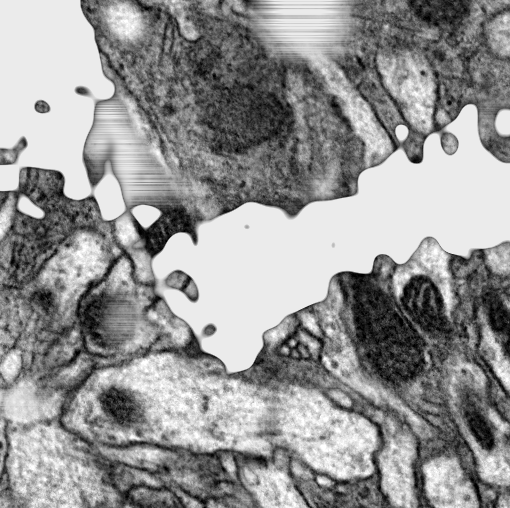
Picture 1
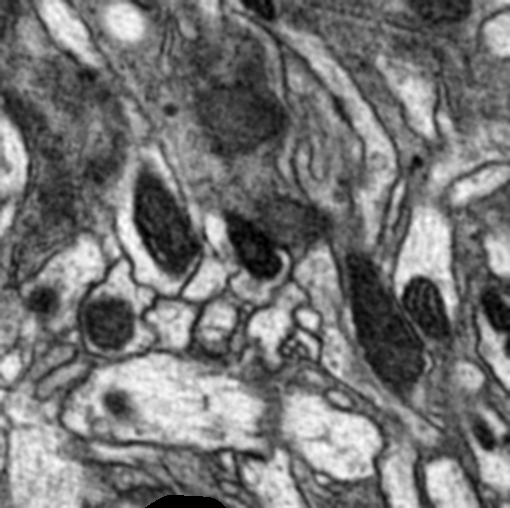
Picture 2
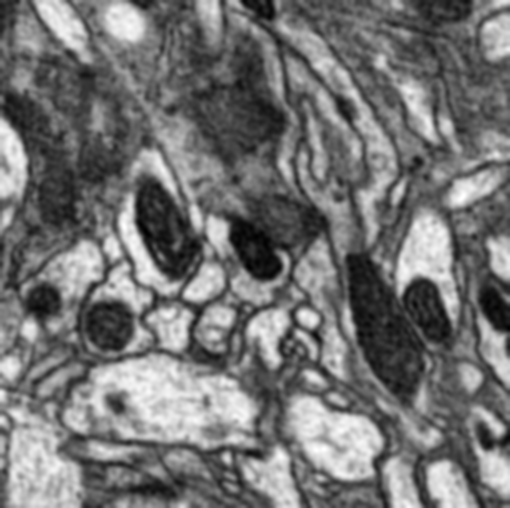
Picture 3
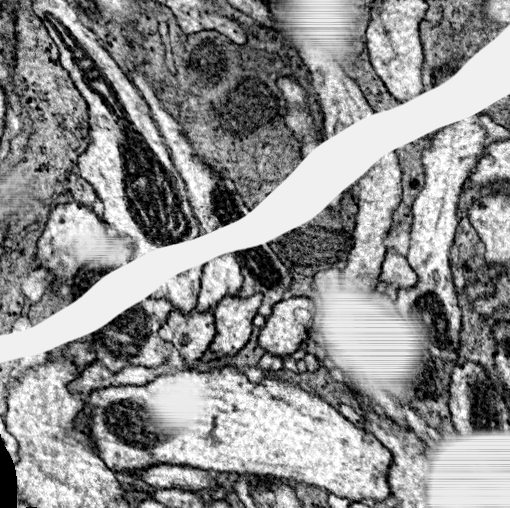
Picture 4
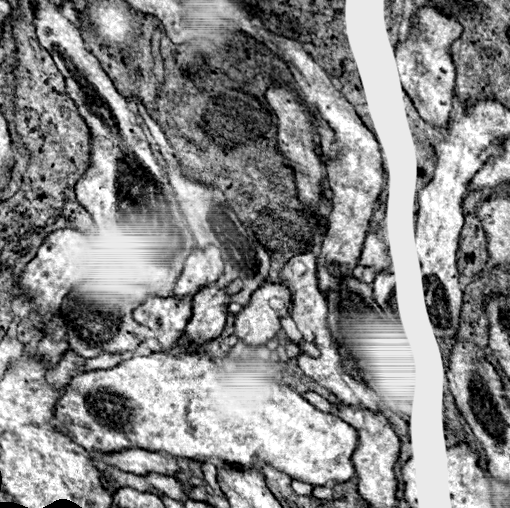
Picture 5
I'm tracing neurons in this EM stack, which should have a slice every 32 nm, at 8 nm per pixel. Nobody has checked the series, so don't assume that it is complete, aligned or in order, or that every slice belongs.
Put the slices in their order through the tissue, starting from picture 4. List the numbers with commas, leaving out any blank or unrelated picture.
4, 5, 1, 2, 3

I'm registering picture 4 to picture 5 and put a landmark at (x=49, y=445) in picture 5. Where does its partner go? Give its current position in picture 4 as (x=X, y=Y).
(x=64, y=455)

